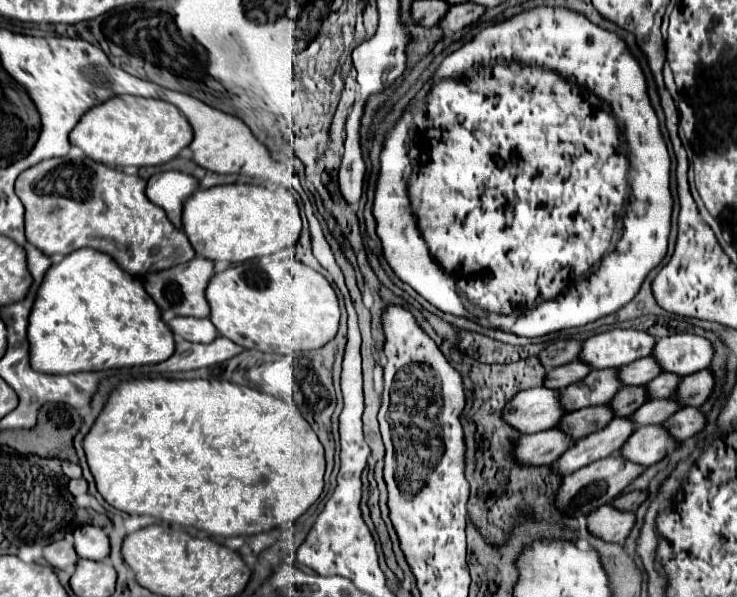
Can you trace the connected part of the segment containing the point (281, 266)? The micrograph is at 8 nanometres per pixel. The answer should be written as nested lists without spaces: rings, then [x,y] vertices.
[[[255,258],[235,268],[215,265],[215,276],[207,286],[211,322],[221,336],[243,348],[287,354],[315,350],[335,338],[339,330],[339,300],[331,282],[299,260]]]

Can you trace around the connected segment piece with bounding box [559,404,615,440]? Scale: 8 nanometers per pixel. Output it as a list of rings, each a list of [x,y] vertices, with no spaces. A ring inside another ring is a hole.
[[[599,404],[599,406],[589,406],[589,408],[581,408],[567,414],[567,418],[559,422],[559,426],[567,428],[567,432],[575,436],[575,440],[581,440],[591,432],[605,428],[613,420],[613,416],[615,414],[609,404]]]

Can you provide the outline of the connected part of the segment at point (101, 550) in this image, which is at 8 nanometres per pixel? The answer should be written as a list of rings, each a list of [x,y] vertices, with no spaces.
[[[81,526],[75,530],[75,550],[81,558],[105,560],[111,552],[109,536],[99,526]]]

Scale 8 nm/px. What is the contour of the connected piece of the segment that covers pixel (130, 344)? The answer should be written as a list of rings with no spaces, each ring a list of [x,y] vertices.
[[[91,248],[75,250],[63,262],[49,268],[33,304],[27,338],[31,340],[31,366],[45,374],[77,374],[159,364],[175,352],[173,332],[161,320],[161,310],[145,292],[143,284],[115,264],[115,258]]]

